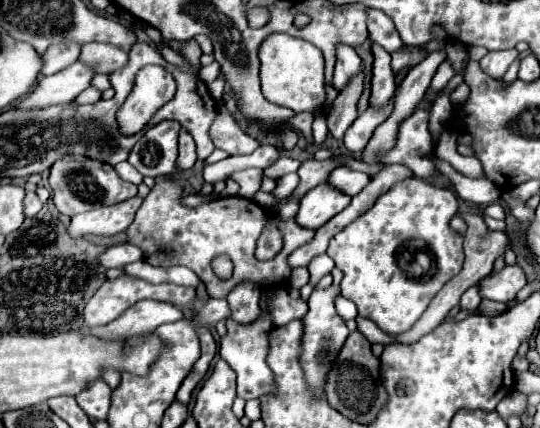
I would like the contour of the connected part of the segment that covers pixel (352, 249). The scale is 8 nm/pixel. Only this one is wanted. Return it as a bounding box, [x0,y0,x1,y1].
[327,179,463,335]

